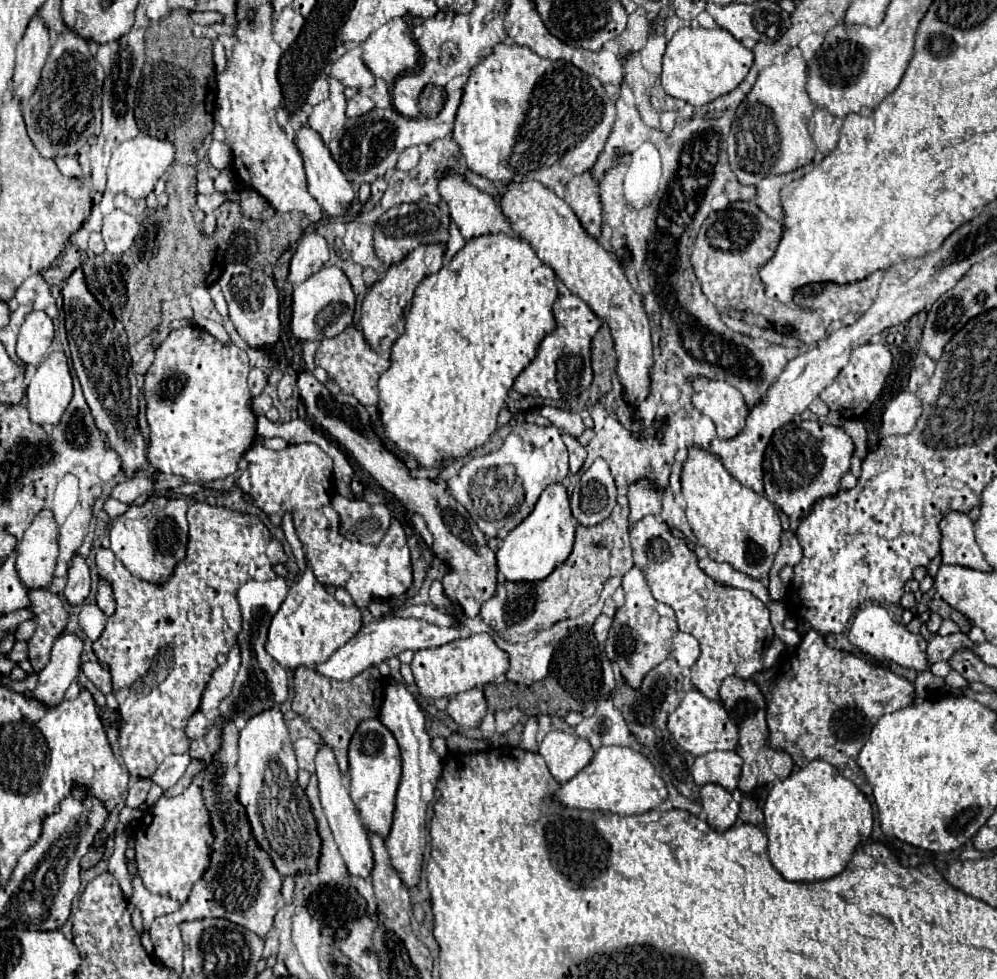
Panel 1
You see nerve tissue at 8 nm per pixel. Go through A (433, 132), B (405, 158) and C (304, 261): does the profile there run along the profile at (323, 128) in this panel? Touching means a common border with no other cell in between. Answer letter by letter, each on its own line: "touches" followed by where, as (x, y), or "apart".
A: touches (339, 132)
B: apart
C: apart

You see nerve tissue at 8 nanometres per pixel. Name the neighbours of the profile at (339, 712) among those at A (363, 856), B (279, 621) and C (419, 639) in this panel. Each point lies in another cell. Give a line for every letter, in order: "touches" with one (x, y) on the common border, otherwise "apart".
A: touches (334, 756)
B: touches (303, 666)
C: touches (341, 680)

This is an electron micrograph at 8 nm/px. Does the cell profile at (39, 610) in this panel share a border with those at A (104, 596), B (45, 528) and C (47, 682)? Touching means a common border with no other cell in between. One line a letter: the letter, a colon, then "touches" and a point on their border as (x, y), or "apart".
A: apart
B: touches (37, 587)
C: touches (50, 651)

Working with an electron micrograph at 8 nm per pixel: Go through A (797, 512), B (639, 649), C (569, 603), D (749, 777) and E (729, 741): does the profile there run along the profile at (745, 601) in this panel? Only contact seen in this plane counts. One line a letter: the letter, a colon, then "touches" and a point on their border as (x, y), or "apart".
A: apart
B: touches (653, 595)
C: touches (631, 547)
D: touches (728, 677)
E: touches (705, 695)

